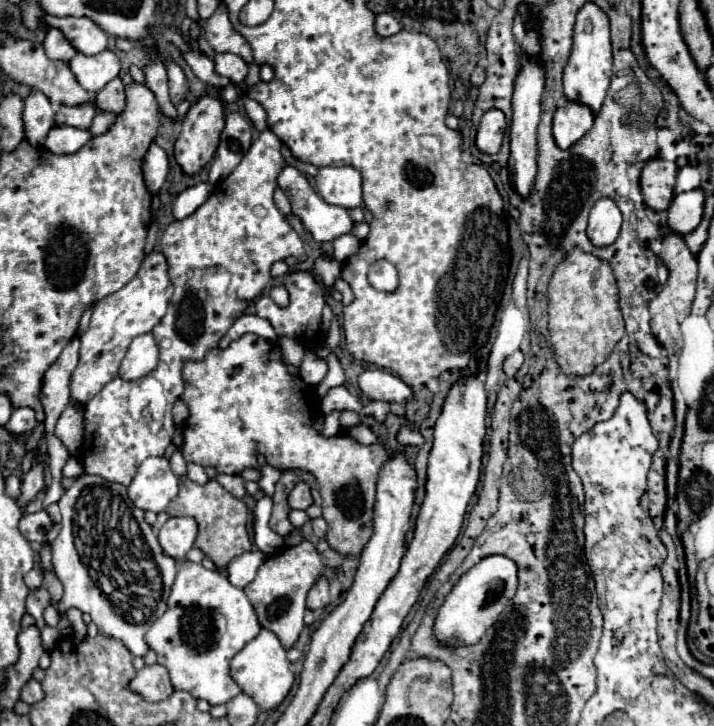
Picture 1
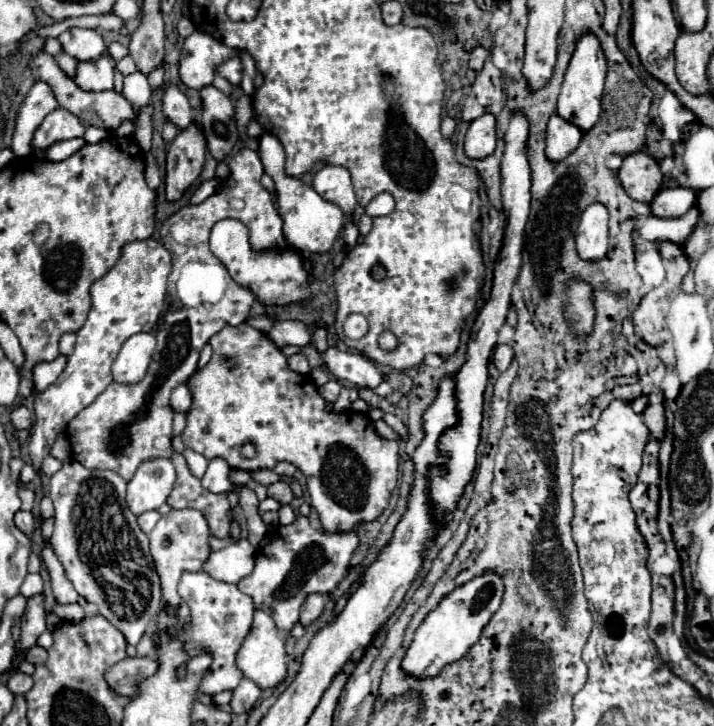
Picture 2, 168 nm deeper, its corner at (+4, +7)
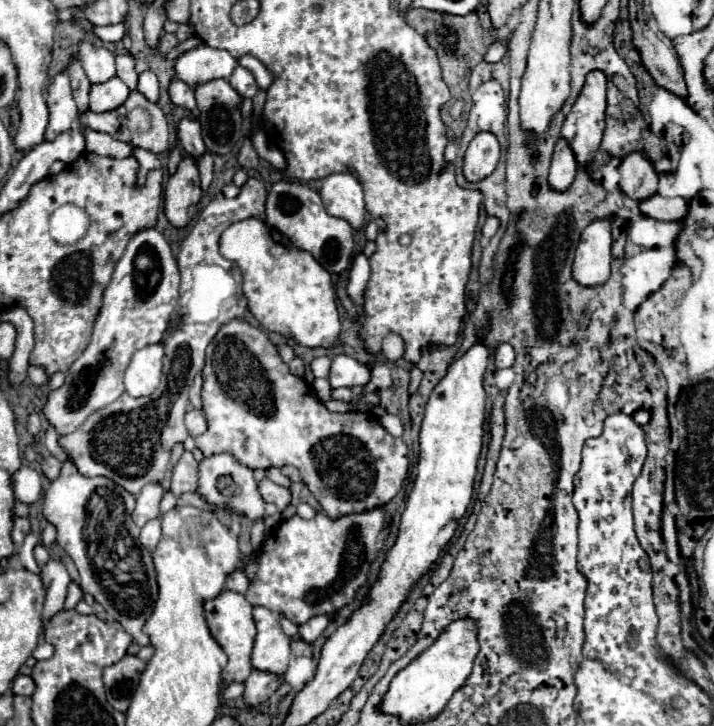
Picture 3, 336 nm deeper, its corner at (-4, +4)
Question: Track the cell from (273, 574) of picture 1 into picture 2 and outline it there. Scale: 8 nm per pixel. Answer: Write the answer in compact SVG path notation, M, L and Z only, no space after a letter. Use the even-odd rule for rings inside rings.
M298 515L292 525L280 525L272 543L256 555L254 571L238 583L238 589L254 599L256 609L272 615L280 631L290 631L300 619L300 607L310 593L330 593L348 573L348 563L358 547L356 531L320 533L310 527L308 517Z

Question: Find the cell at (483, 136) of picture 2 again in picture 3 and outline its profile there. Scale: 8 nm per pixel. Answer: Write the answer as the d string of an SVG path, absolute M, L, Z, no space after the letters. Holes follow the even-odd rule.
M490 132L476 134L464 156L464 178L468 182L480 182L494 172L498 158L500 146L496 136Z

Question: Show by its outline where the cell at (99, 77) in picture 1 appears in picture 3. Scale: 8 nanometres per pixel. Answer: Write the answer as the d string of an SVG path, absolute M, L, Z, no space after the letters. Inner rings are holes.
M112 78L104 84L94 84L90 90L90 110L96 114L116 110L122 106L122 102L126 102L128 94L130 88L120 78Z

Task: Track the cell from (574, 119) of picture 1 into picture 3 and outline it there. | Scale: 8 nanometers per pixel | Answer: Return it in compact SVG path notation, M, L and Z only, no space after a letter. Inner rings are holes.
M560 138L556 142L554 156L552 156L552 166L550 166L550 176L548 176L550 188L556 190L556 192L568 190L570 184L574 182L576 170L578 170L576 158L574 158L568 142L564 138Z

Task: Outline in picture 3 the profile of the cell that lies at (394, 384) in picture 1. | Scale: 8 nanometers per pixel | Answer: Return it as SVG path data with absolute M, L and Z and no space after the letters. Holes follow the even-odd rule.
M338 354L332 358L330 374L328 374L330 388L364 386L368 384L368 380L370 380L370 368L366 364L360 364L358 360L346 354Z

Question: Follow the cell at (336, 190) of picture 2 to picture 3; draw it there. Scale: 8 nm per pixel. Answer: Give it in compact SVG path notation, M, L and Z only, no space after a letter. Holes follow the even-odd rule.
M332 174L324 178L320 196L330 216L350 222L354 230L366 224L364 192L352 174Z

